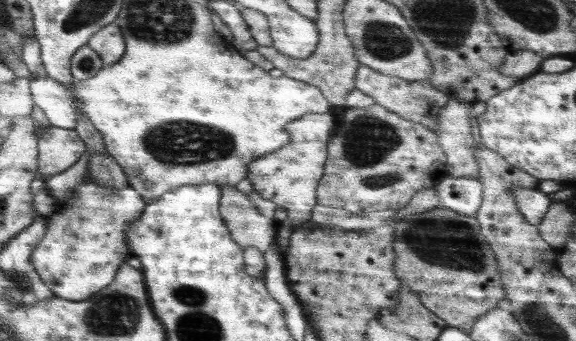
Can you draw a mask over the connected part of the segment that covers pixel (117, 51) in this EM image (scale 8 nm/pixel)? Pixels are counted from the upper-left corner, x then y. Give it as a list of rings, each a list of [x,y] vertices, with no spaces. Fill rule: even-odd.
[[[115,22],[98,29],[87,43],[94,51],[100,54],[104,66],[110,66],[124,55],[125,41]]]

